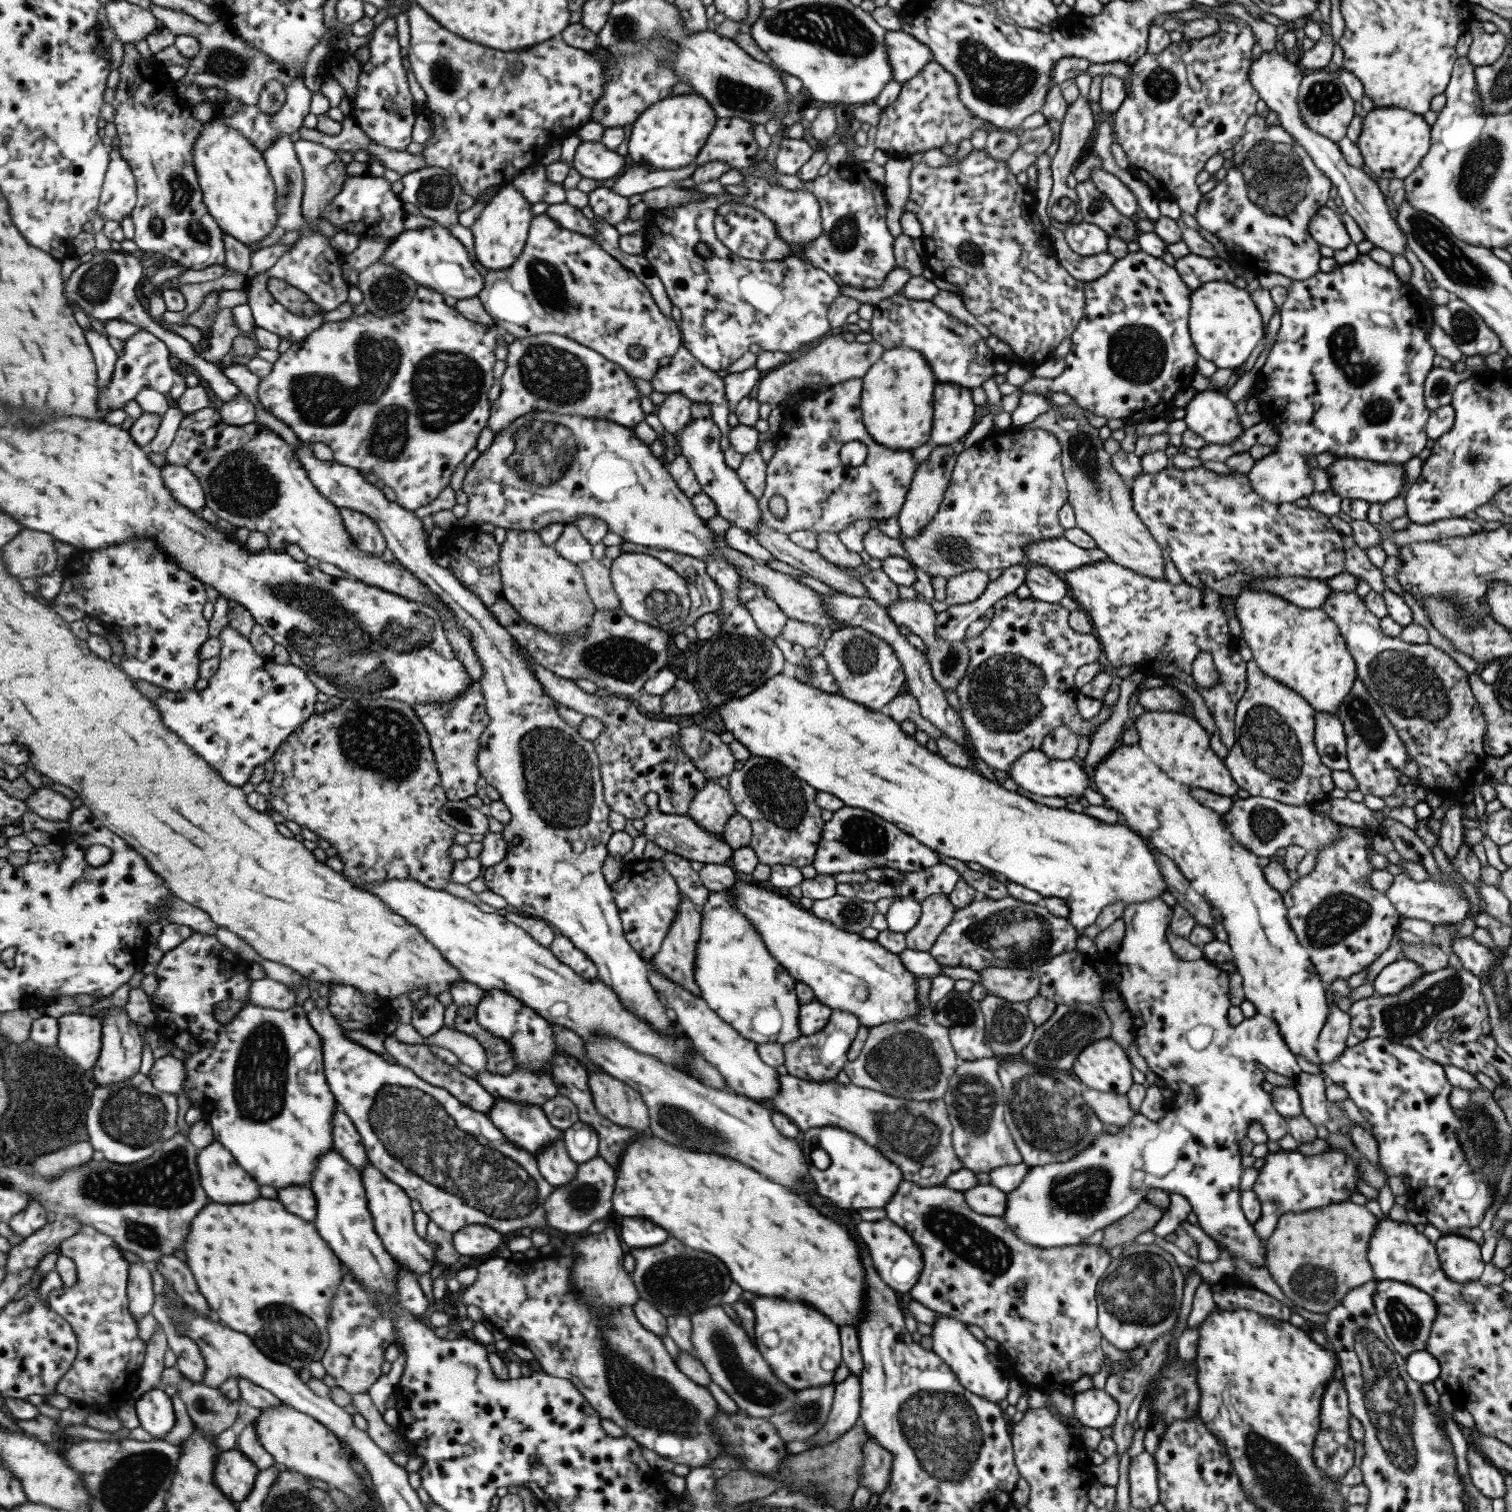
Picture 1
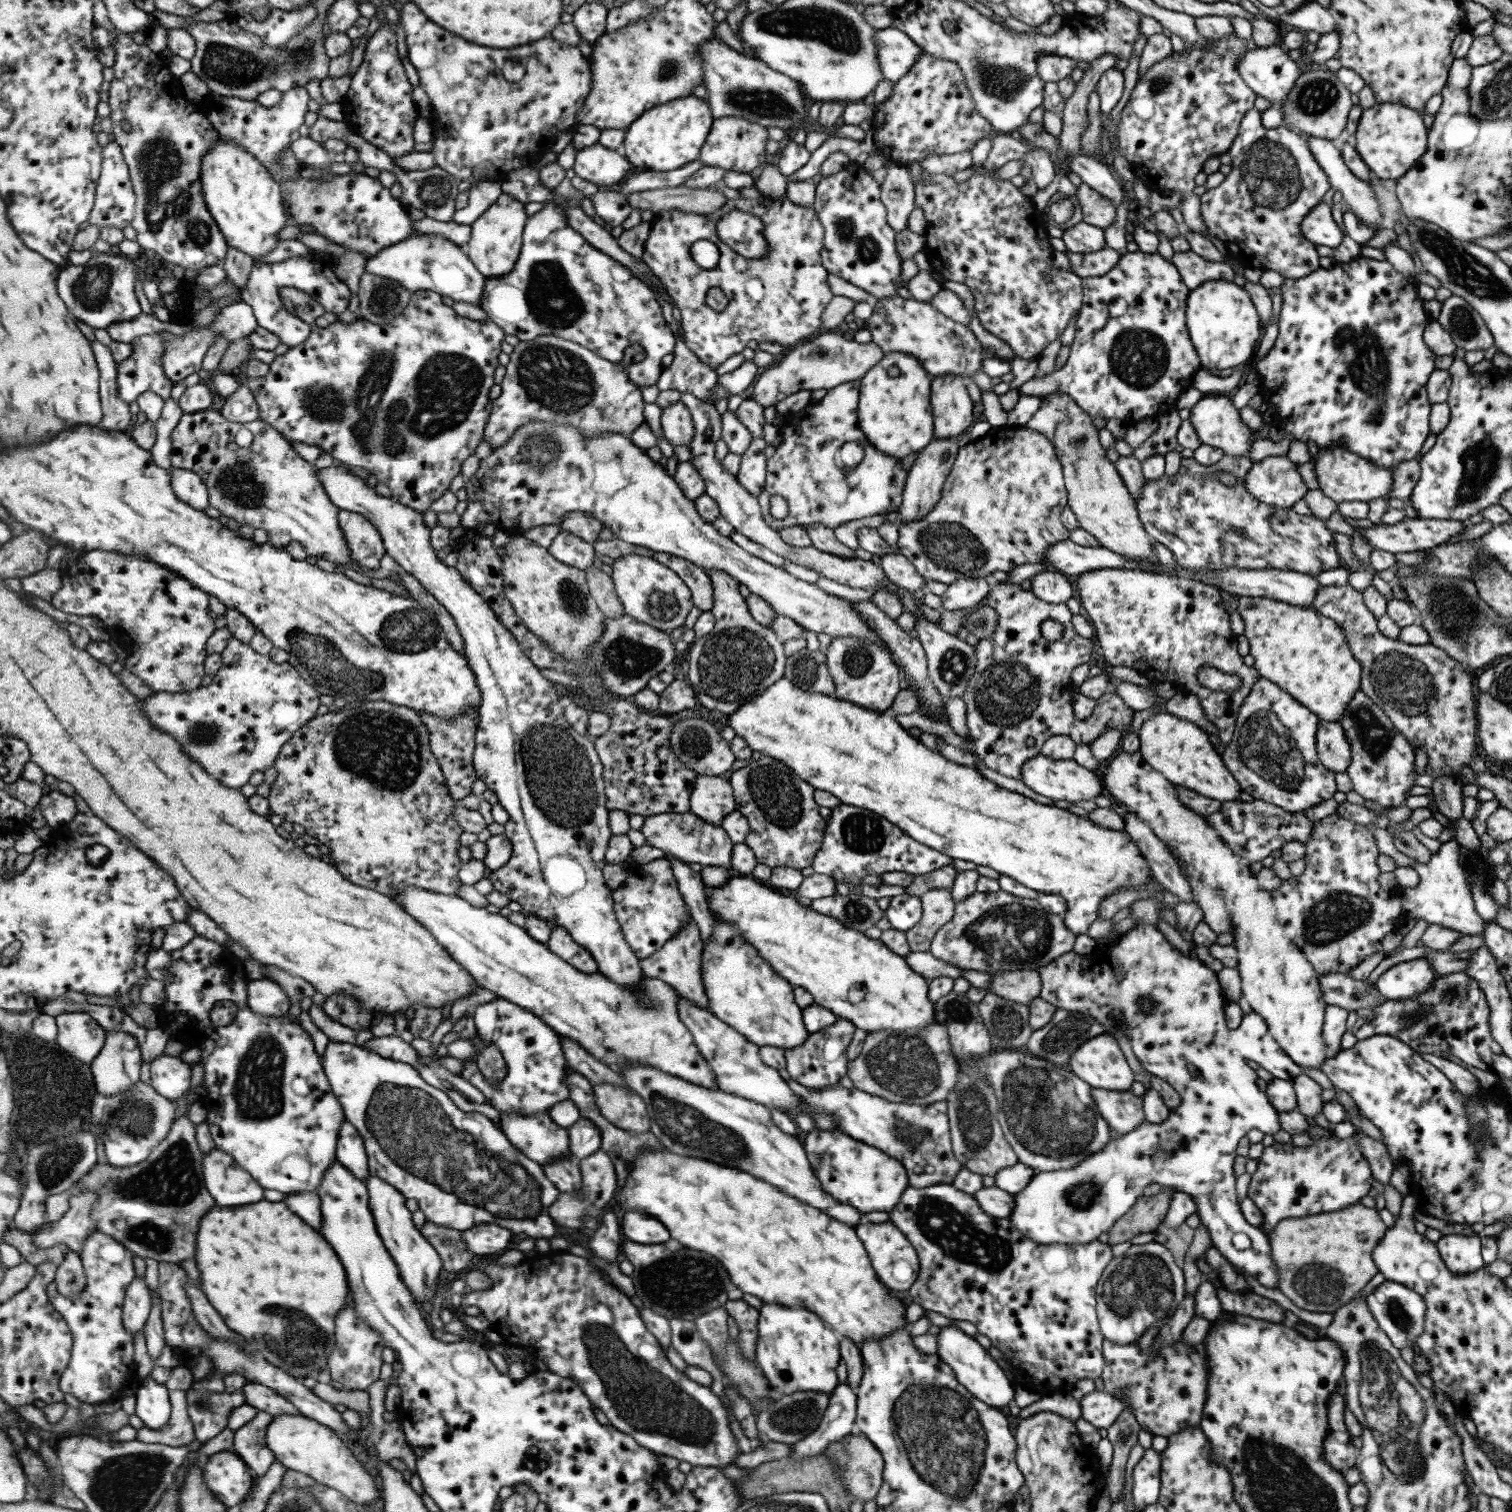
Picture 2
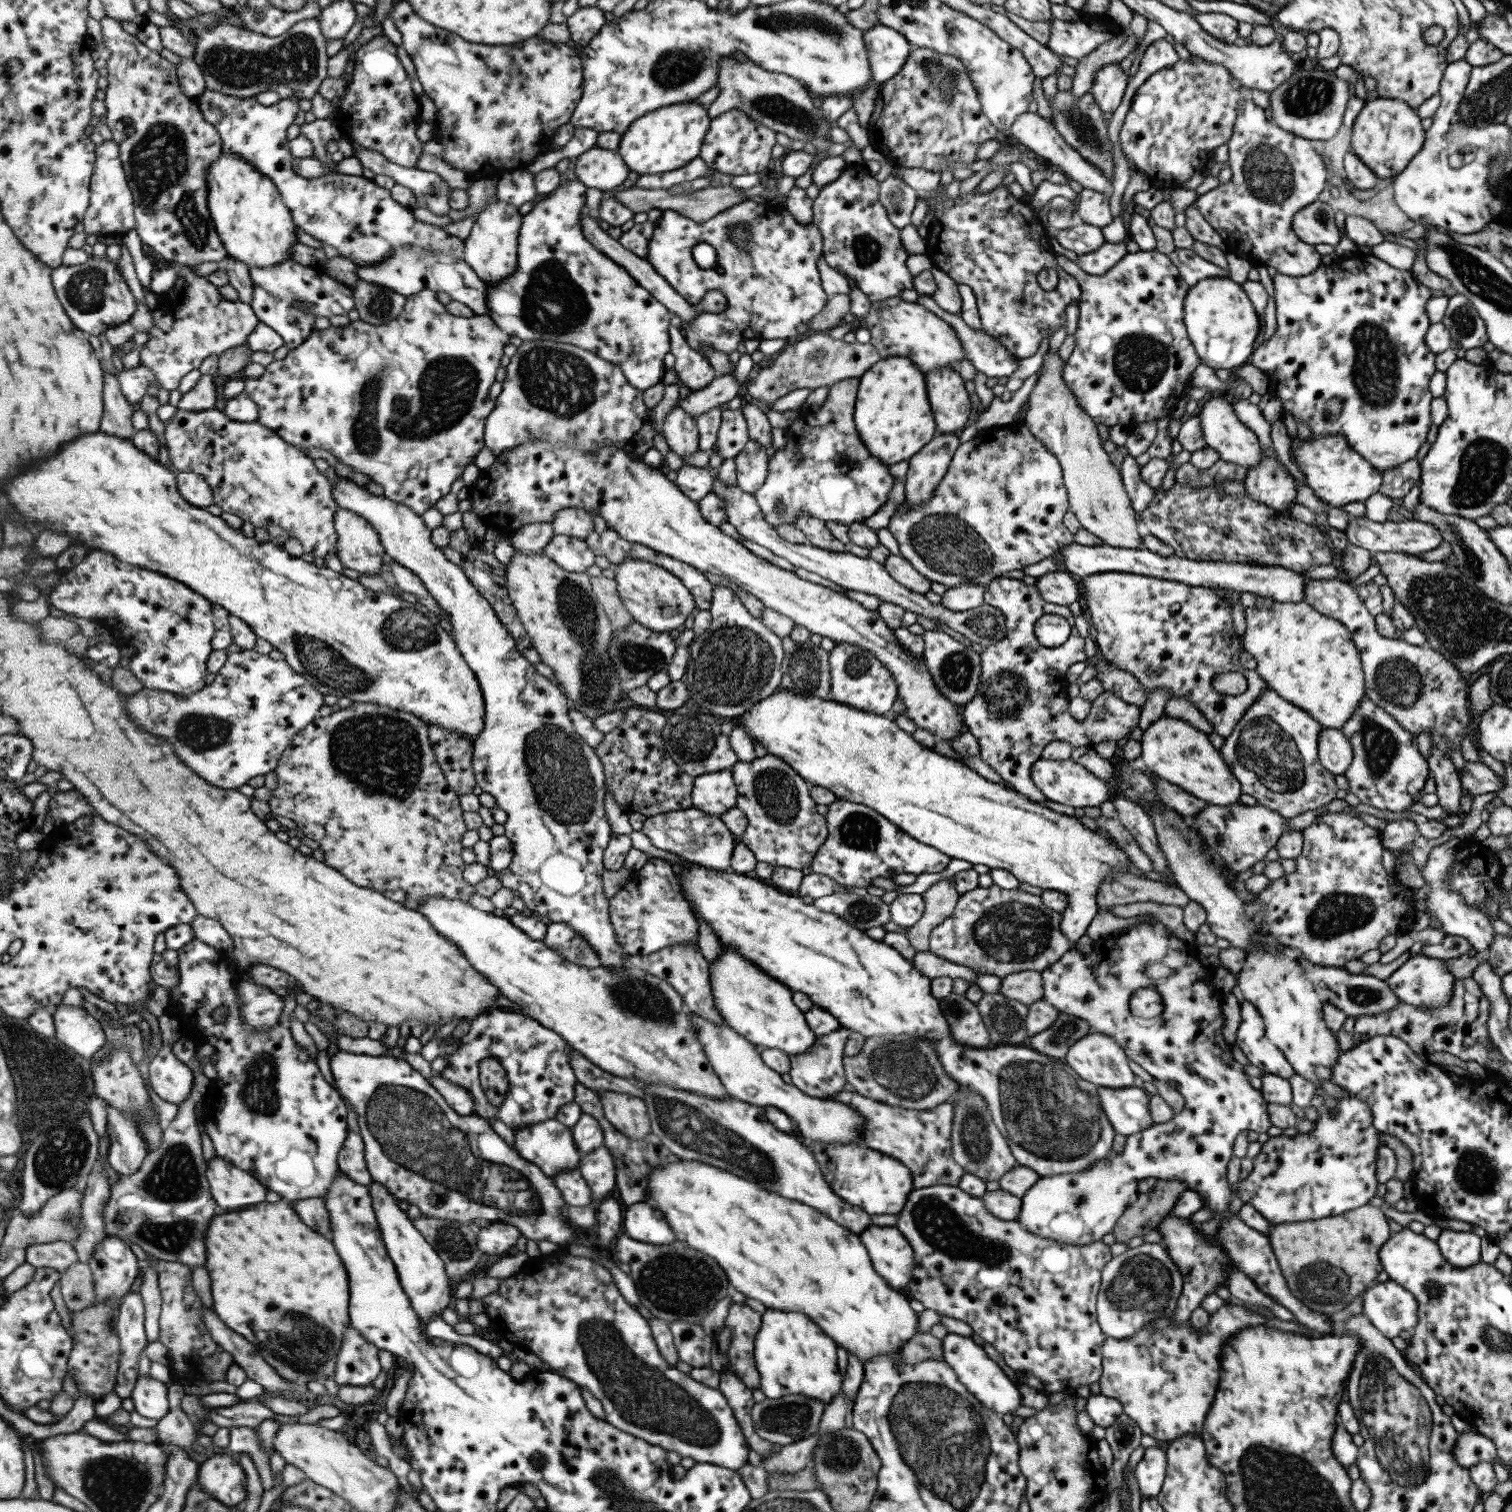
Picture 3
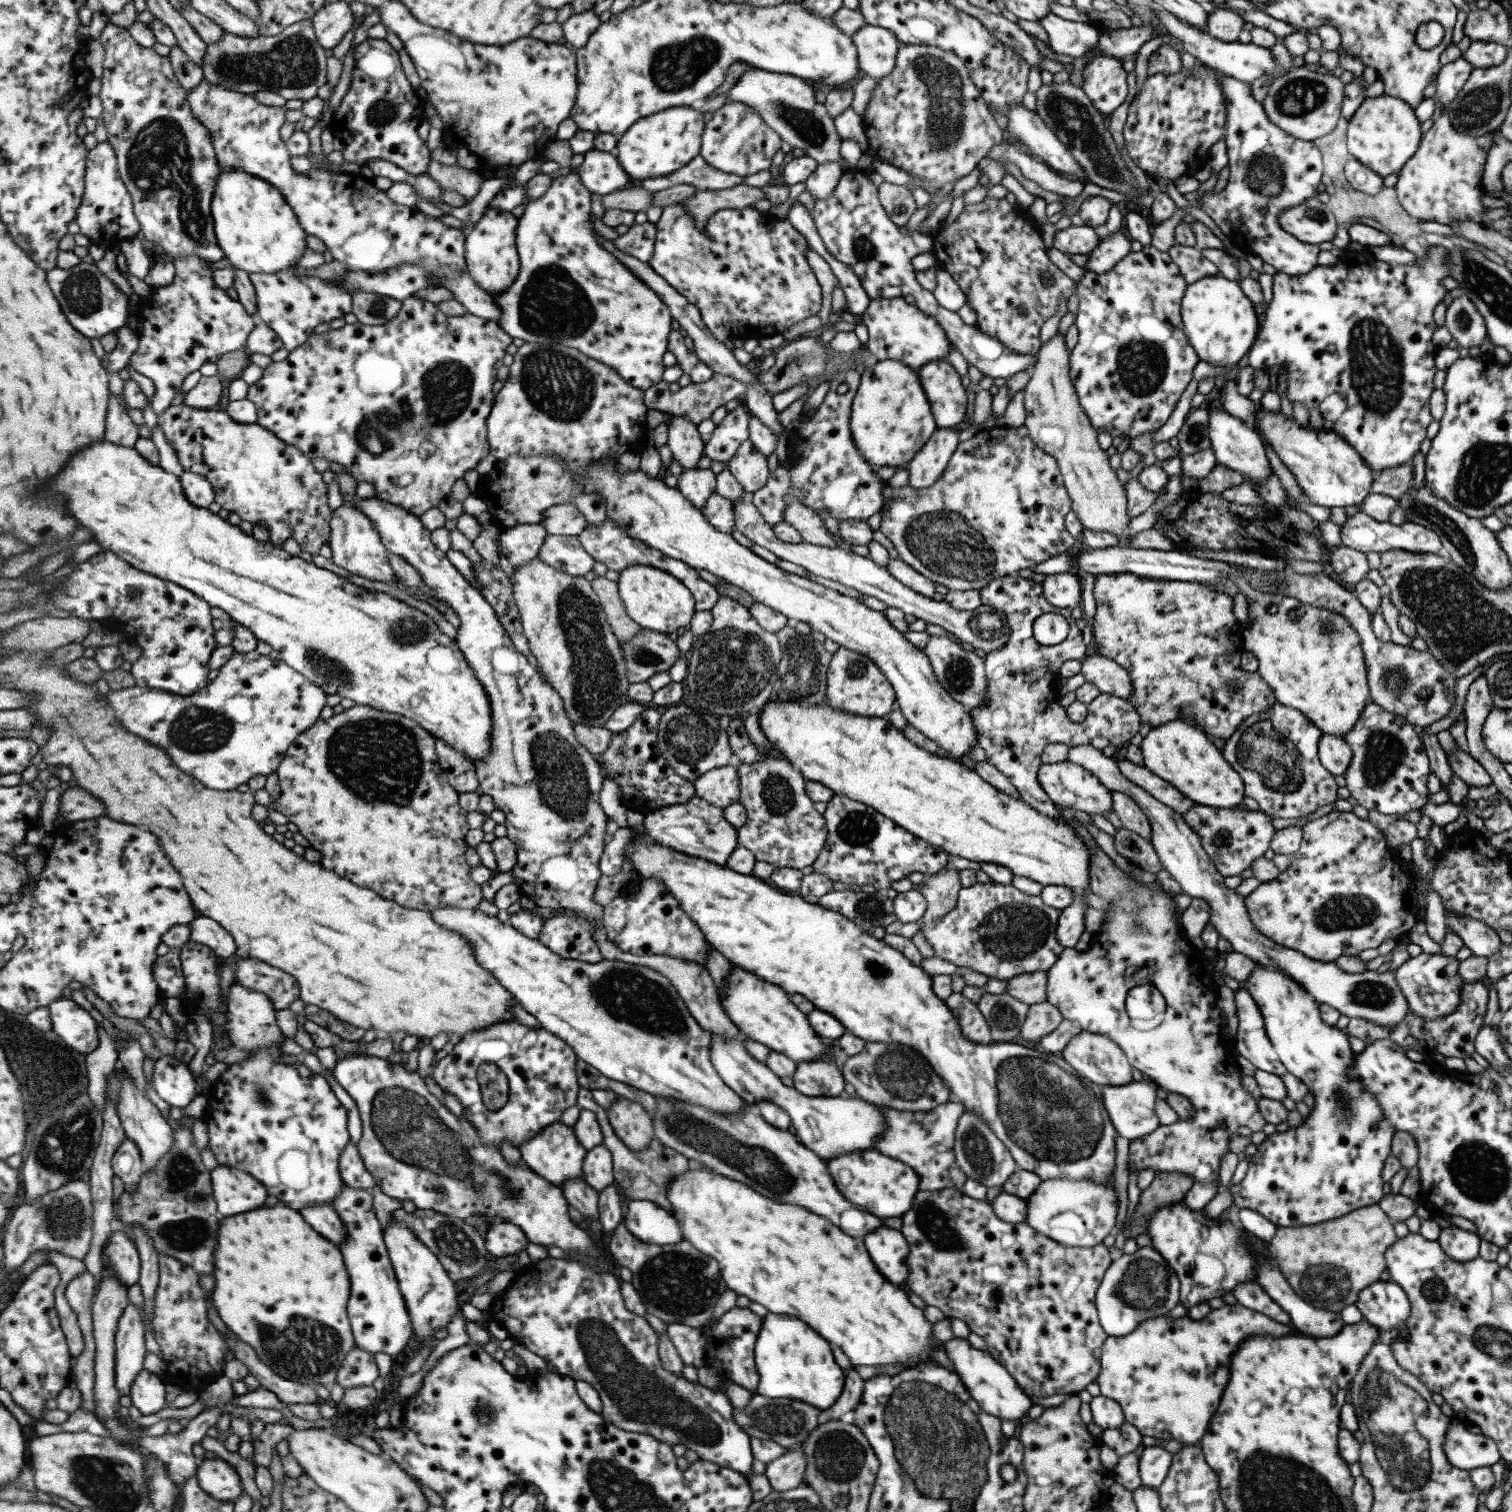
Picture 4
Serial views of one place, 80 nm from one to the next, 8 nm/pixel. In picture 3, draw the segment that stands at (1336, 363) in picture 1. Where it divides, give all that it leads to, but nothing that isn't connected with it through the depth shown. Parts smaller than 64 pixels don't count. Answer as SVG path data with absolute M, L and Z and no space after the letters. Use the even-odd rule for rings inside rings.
M1371 254L1363 257L1339 258L1327 266L1320 264L1313 272L1305 276L1290 277L1276 272L1271 280L1274 285L1275 331L1269 339L1258 340L1247 362L1268 377L1267 393L1281 402L1283 413L1287 412L1287 414L1293 415L1295 424L1297 422L1305 423L1313 436L1341 436L1351 450L1361 455L1366 462L1369 462L1379 472L1415 459L1415 455L1425 442L1426 434L1431 426L1430 402L1432 396L1428 384L1431 375L1436 371L1434 367L1435 355L1424 343L1425 333L1430 325L1425 305L1431 298L1429 293L1431 289L1417 281L1410 270L1394 269ZM1330 398L1337 398L1343 403L1341 412L1337 416L1331 416L1325 410L1325 402ZM1261 458L1259 464L1246 472L1242 483L1251 500L1274 509L1289 509L1297 494L1293 477L1287 474L1283 465L1273 459Z

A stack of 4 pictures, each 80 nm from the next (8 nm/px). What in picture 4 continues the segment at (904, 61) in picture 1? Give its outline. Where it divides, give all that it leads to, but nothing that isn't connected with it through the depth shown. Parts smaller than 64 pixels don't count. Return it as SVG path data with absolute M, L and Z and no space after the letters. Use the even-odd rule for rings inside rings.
M863 25L850 34L857 51L857 65L874 80L891 74L899 42L892 32L881 26Z

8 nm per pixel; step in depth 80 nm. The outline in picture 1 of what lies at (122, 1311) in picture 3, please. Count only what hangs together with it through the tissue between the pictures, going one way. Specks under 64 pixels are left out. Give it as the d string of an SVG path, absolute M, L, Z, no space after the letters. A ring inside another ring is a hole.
M140 1258L141 1263L133 1263L130 1268L130 1281L128 1282L128 1309L137 1319L145 1318L153 1310L155 1292L153 1292L152 1264Z

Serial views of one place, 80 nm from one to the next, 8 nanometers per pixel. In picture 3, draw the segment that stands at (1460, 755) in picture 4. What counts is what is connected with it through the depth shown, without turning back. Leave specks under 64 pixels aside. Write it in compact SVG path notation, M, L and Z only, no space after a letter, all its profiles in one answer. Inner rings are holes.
M1465 761L1463 768L1457 772L1460 785L1468 794L1485 794L1503 788L1503 778L1498 778L1483 763Z

